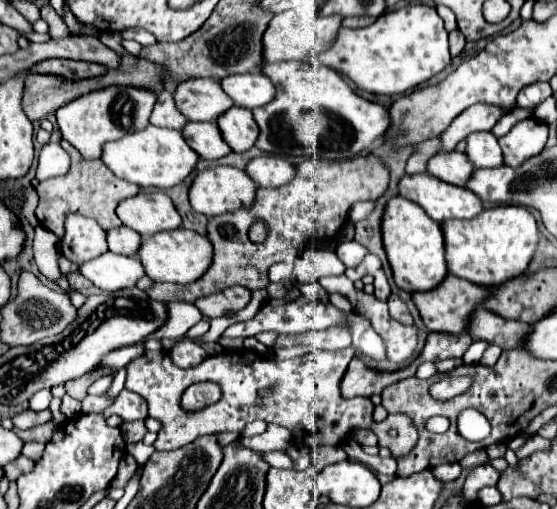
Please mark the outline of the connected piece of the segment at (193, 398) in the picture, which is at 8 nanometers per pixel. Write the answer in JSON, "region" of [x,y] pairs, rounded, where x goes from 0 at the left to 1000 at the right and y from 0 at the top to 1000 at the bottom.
{"region":[[[357,750],[332,766],[329,802],[332,806],[361,806],[368,798],[386,794],[397,782],[397,762],[386,750]]]}

